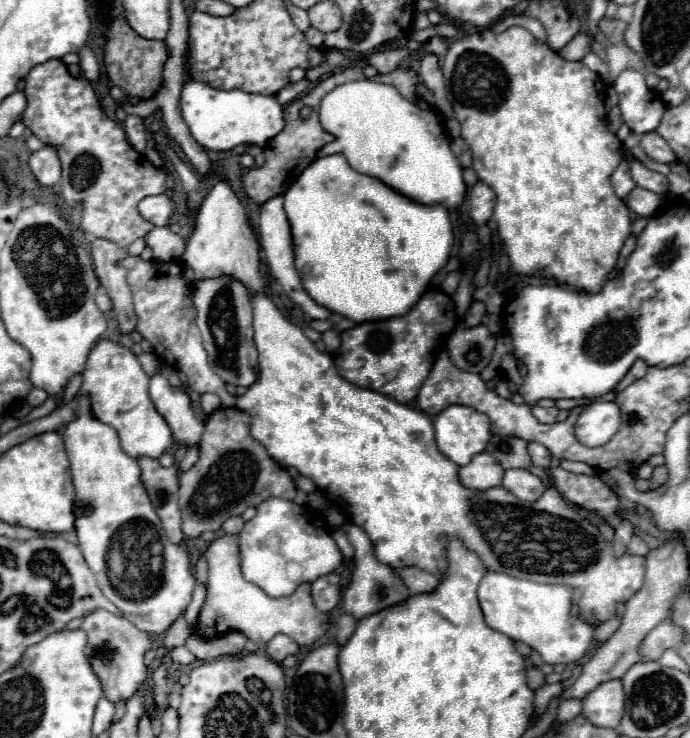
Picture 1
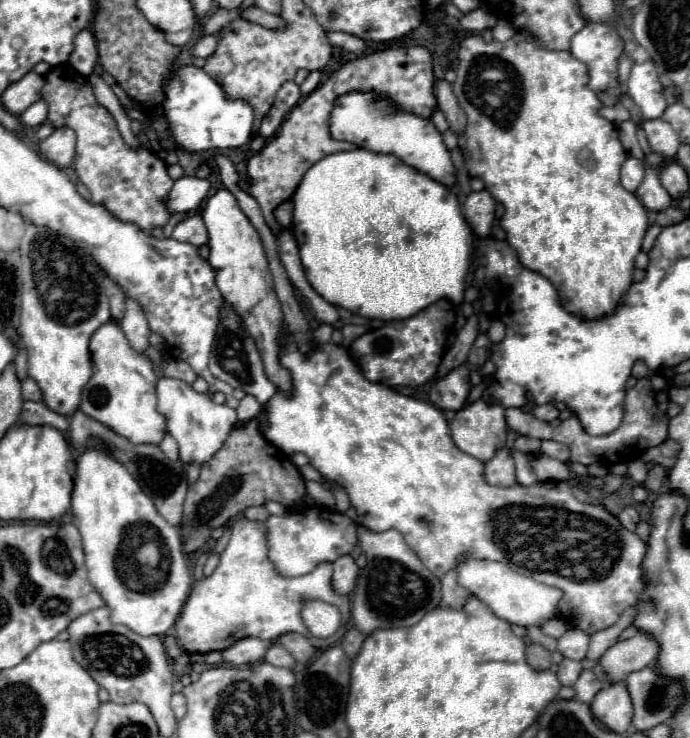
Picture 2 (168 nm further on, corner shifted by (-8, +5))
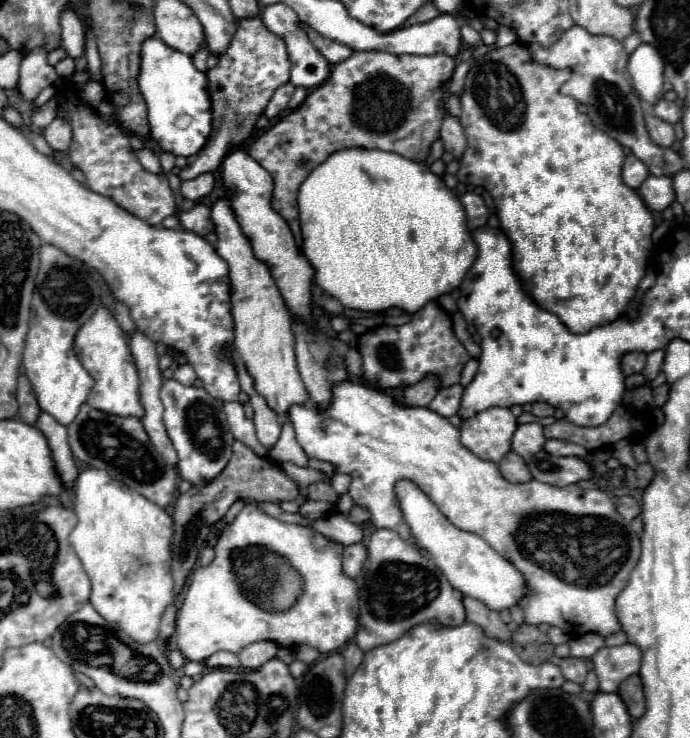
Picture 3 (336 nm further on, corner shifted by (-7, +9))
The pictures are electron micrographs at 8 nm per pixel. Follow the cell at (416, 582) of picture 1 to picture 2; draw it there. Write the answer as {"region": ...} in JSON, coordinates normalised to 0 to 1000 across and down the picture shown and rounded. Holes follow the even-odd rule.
{"region":[[[657,772],[648,775],[642,780],[642,813],[639,813],[639,821],[668,827],[677,818],[680,810],[683,810],[683,805],[662,791],[662,778]],[[668,805],[671,805],[671,816],[668,816]]]}

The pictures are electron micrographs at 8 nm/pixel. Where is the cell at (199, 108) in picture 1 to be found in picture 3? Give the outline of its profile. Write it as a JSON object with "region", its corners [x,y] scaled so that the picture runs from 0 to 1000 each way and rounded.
{"region":[[[220,49],[206,62],[206,84],[203,84],[203,100],[200,100],[200,117],[206,122],[206,130],[214,144],[214,160],[217,160],[217,182],[232,195],[238,206],[249,206],[252,211],[278,211],[284,209],[301,190],[307,179],[307,136],[304,136],[304,119],[301,106],[296,98],[290,98],[278,79],[267,70],[258,70],[246,62],[241,62],[229,49]]]}

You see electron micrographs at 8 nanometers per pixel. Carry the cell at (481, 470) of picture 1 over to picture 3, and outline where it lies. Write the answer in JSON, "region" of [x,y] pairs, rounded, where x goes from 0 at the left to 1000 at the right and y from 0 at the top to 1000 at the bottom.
{"region":[[[736,612],[725,626],[722,626],[722,637],[725,642],[736,650],[736,653],[765,653],[771,645],[768,645],[768,637],[765,631],[759,629],[759,623],[745,615],[745,612]]]}

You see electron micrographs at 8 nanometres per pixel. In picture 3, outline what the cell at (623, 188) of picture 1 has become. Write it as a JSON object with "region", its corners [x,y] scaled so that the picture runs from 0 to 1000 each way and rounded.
{"region":[[[907,211],[904,225],[901,225],[901,244],[913,252],[913,255],[925,255],[939,238],[939,228],[930,217],[925,217],[922,211]]]}

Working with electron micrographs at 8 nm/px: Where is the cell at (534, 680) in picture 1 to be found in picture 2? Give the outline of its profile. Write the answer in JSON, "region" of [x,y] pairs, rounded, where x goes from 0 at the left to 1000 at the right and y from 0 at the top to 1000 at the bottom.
{"region":[[[767,873],[761,881],[764,897],[775,908],[793,908],[799,902],[799,883],[784,873]]]}

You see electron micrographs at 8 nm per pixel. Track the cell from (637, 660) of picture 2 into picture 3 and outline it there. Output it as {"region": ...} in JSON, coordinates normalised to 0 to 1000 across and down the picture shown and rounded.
{"region":[[[901,873],[901,875],[875,875],[870,878],[858,897],[861,911],[870,921],[872,938],[893,938],[896,930],[916,913],[928,908],[930,881],[922,873]]]}

